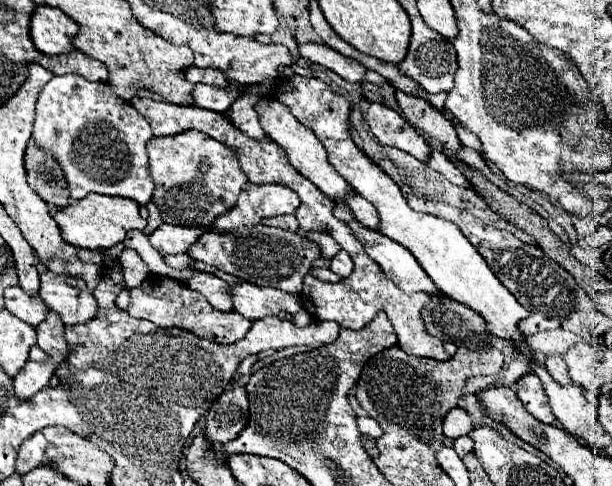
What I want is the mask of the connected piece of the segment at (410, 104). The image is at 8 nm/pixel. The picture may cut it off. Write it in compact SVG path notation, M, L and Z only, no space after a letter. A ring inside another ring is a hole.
M395 91L395 97L403 111L403 117L411 125L415 125L423 135L427 135L433 141L439 141L445 153L461 151L461 141L451 119L447 119L441 111L437 111L431 103L427 103L421 97L413 97L403 91Z

